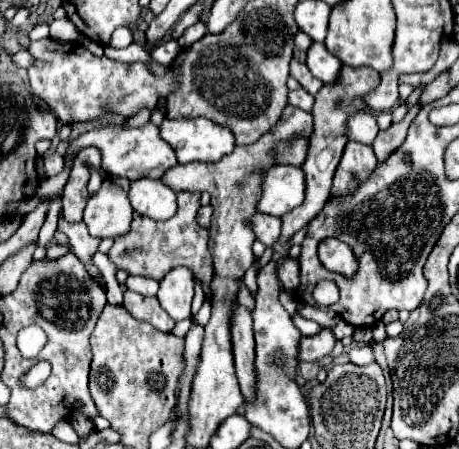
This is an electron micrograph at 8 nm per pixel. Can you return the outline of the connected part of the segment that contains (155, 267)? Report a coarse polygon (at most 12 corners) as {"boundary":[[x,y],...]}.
{"boundary":[[177,193],[167,221],[137,215],[111,261],[161,281],[181,265],[209,291],[201,193]]}

